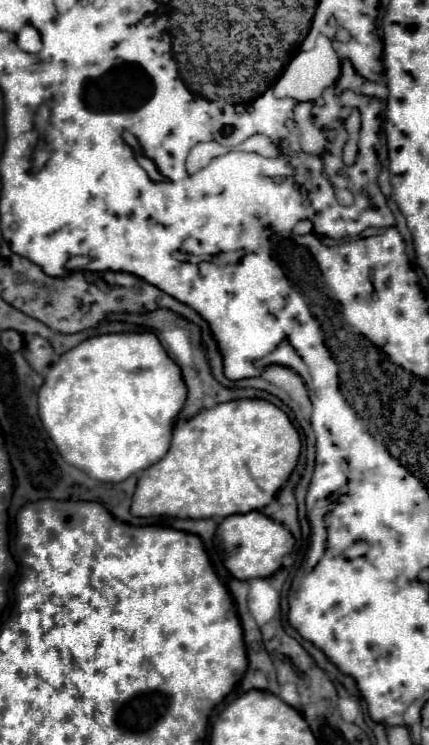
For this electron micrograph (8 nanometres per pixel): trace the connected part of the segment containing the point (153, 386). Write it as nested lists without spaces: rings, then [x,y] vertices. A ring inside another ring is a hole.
[[[111,333],[91,337],[49,367],[39,391],[39,415],[61,457],[89,477],[119,483],[157,463],[171,443],[173,419],[185,403],[187,389],[179,367],[167,357],[153,333]]]

